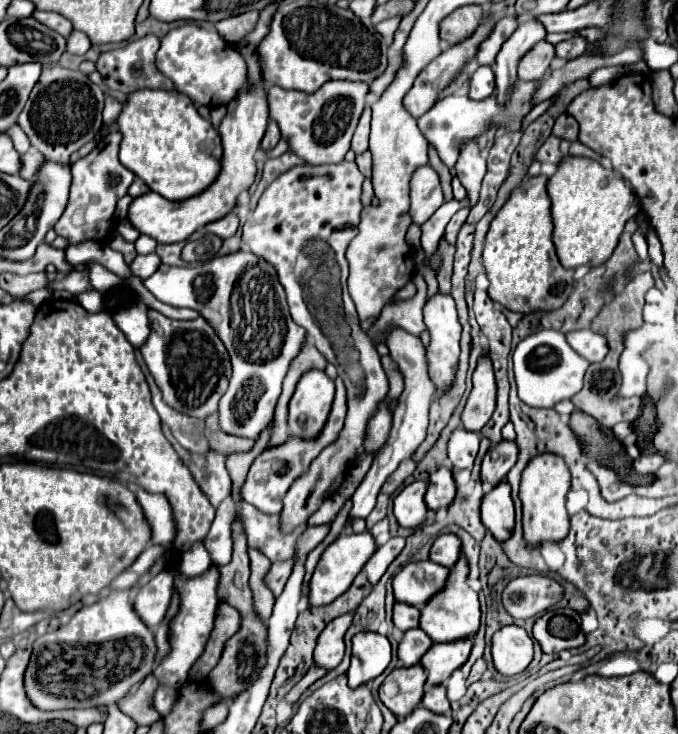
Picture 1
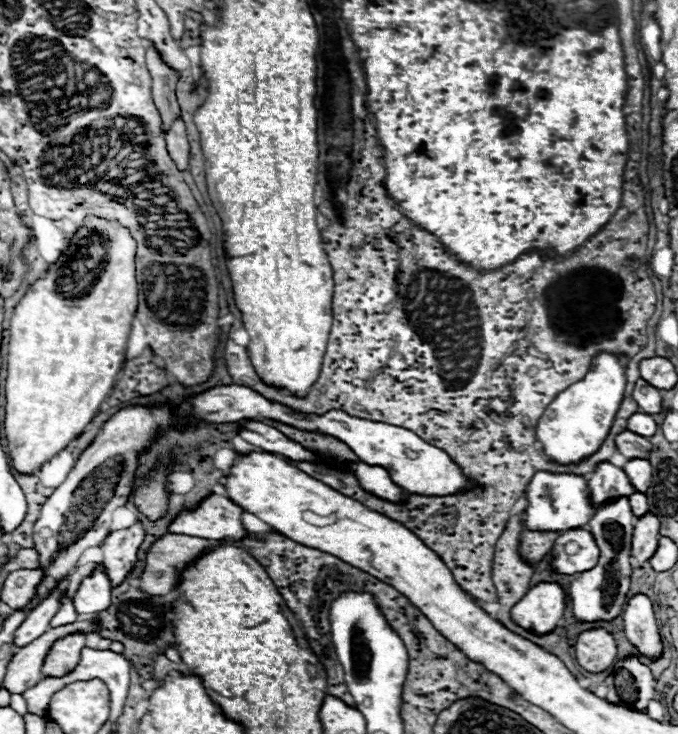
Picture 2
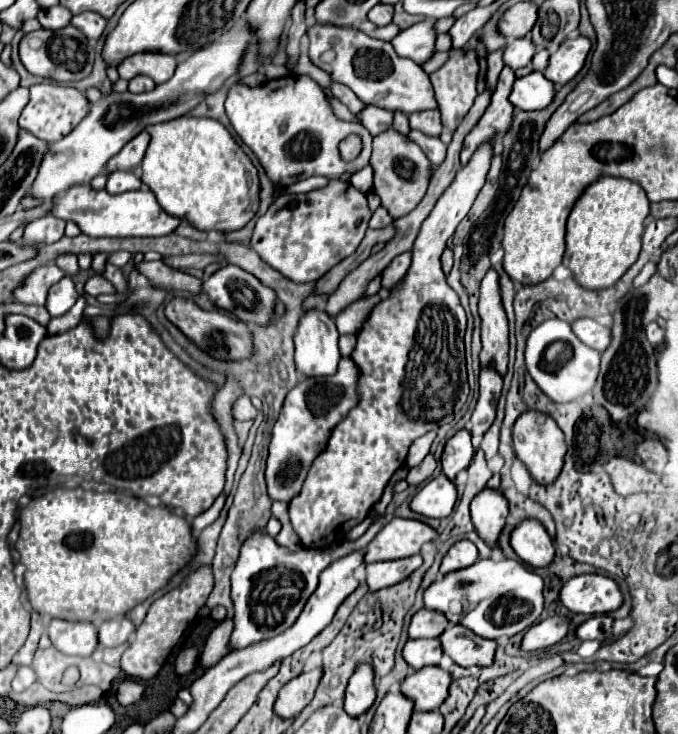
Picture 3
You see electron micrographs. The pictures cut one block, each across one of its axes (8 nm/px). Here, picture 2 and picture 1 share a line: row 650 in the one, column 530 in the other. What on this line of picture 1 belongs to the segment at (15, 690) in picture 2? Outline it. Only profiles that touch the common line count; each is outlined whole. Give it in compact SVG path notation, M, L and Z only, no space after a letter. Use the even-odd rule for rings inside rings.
M530 18L520 22L518 30L514 30L514 34L502 44L498 56L496 56L496 64L492 66L494 74L496 74L496 98L498 102L508 102L508 94L512 92L512 84L518 80L516 78L516 68L520 58L540 40L544 40L546 30L544 26L540 26L538 18Z

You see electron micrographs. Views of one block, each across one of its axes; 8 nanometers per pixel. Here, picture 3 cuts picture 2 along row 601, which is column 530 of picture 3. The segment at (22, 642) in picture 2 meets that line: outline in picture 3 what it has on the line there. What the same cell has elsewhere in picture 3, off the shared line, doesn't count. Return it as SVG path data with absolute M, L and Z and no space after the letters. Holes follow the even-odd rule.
M528 36L524 38L516 38L516 40L510 40L506 50L504 50L504 64L510 66L512 70L518 70L518 68L524 68L532 62L532 56L534 56L534 44Z

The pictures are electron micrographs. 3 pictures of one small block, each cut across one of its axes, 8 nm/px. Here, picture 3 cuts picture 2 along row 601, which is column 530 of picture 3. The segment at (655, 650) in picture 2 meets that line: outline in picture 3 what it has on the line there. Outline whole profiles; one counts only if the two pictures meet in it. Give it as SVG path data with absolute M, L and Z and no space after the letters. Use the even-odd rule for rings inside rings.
M566 616L546 618L546 620L534 624L526 632L526 636L522 640L522 650L530 652L530 650L540 650L540 648L558 644L568 634L568 628L570 628L570 618L566 618Z

